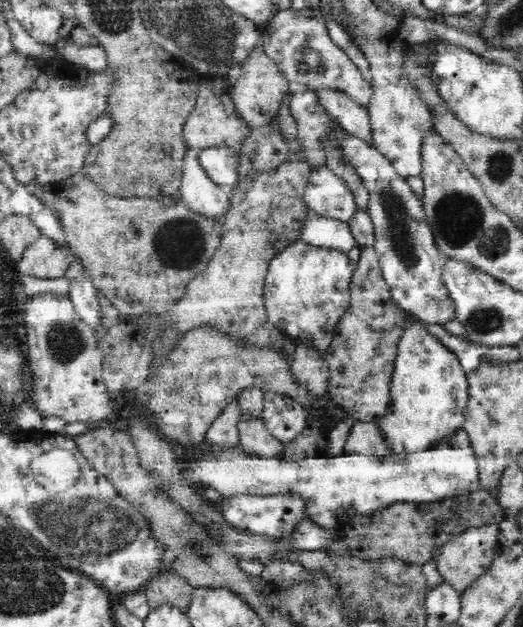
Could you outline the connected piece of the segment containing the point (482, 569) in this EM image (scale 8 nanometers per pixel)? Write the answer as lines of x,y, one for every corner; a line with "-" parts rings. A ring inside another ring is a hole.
489,524
480,528
469,528
440,549
436,565
444,579
457,593
464,594
481,576
491,568
496,548
501,544
498,541
499,526

